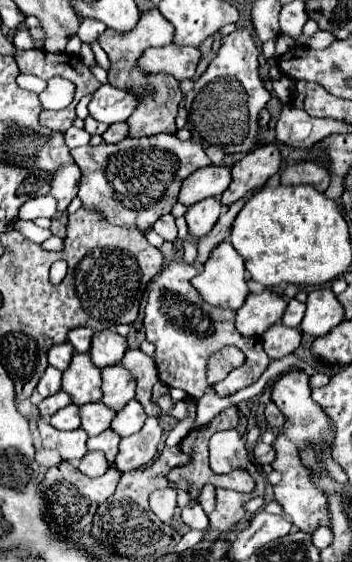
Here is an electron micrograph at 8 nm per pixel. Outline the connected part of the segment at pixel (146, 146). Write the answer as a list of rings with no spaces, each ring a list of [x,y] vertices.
[[[156,134],[134,140],[126,138],[118,144],[86,144],[70,152],[82,170],[78,192],[82,208],[98,210],[110,224],[136,228],[142,234],[146,234],[162,214],[172,210],[178,200],[182,180],[210,164],[202,144],[194,140],[182,142],[174,134]]]

